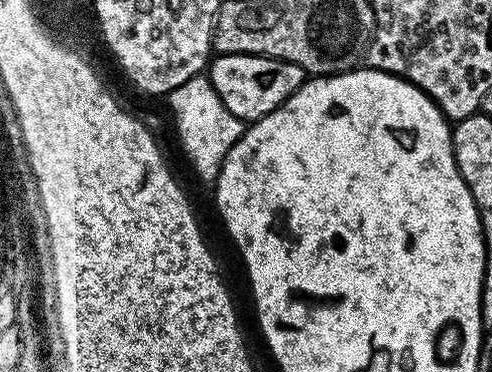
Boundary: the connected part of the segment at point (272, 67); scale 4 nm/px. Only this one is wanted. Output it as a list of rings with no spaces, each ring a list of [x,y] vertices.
[[[220,54],[212,57],[207,68],[207,75],[215,94],[239,118],[242,122],[252,122],[271,114],[299,86],[305,83],[307,74],[299,66],[291,62],[276,60],[274,56],[248,56],[247,54],[231,54],[223,56]]]

